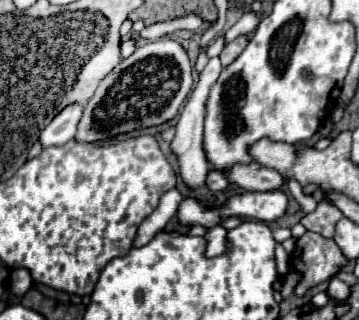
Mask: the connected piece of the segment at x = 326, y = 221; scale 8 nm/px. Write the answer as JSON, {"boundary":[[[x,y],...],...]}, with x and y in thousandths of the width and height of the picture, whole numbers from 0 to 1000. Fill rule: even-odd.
{"boundary":[[[889,631],[883,656],[877,656],[872,669],[850,669],[850,675],[838,681],[838,700],[844,700],[861,725],[883,725],[883,731],[894,731],[894,738],[905,738],[905,744],[922,744],[922,738],[928,738],[928,719],[933,719],[933,694],[939,694],[950,675],[955,675],[955,669],[950,669],[933,644],[911,638],[911,631]]]}

